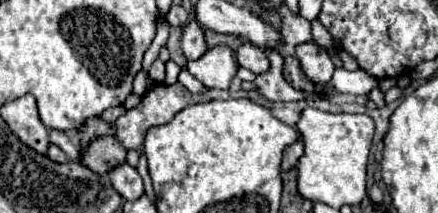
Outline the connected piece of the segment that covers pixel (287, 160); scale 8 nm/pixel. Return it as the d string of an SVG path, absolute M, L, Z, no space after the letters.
M298 139L298 141L294 141L290 147L286 147L286 149L284 149L284 159L282 159L282 169L294 167L294 165L298 163L298 159L300 159L302 153L304 153L304 149L302 149L302 139Z

